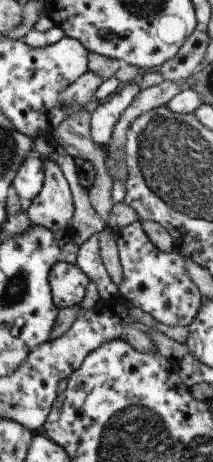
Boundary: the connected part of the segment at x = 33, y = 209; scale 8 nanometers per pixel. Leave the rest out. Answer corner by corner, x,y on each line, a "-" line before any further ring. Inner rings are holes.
39,155
45,179
42,190
25,208
32,224
58,232
70,229
74,220
73,194
60,165
49,156

